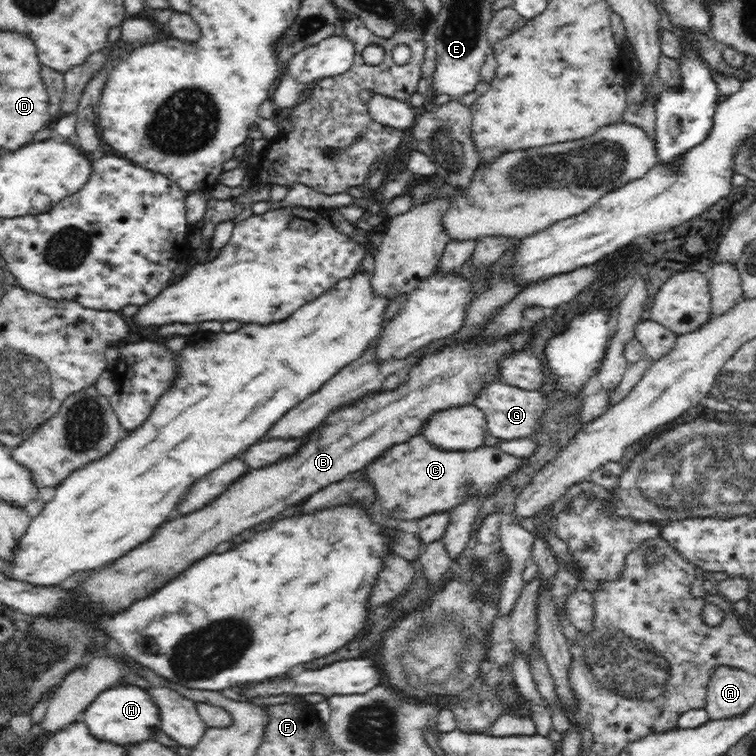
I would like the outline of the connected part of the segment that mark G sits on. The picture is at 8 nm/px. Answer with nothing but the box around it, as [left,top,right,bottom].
[473,380,548,440]

